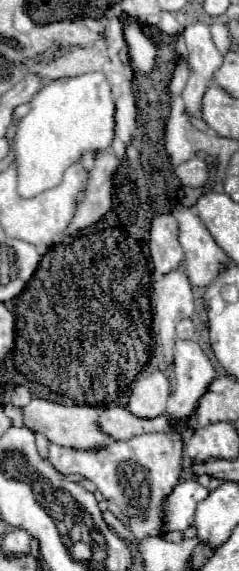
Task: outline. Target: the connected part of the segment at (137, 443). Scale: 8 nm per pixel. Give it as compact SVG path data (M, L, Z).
M172 431L168 435L150 433L128 441L112 441L112 445L106 445L100 453L50 445L50 463L62 475L78 473L90 479L102 497L110 501L108 509L114 517L120 519L138 541L144 541L146 537L162 537L166 541L180 543L184 539L180 531L164 529L164 505L180 481L182 443L184 435L180 431Z

